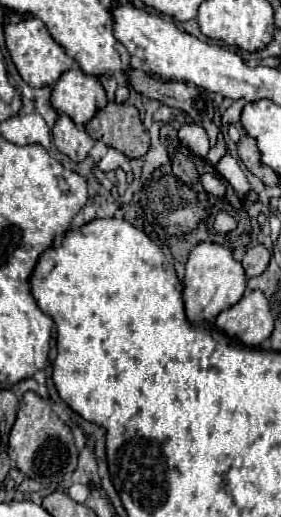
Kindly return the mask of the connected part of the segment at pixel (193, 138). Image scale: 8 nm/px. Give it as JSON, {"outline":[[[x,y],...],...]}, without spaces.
{"outline":[[[186,124],[186,126],[182,126],[180,130],[178,130],[178,136],[180,136],[180,142],[184,144],[184,146],[188,146],[194,154],[198,154],[198,156],[206,156],[208,154],[208,138],[206,138],[206,132],[204,132],[204,128],[202,126],[198,126],[198,124]]]}

